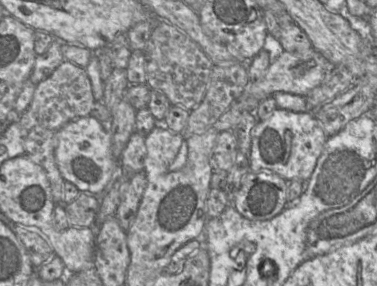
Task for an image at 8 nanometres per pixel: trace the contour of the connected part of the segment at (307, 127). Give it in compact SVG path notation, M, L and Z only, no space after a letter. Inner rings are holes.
M280 108L275 109L266 119L258 121L252 130L251 137L252 143L249 155L251 172L272 171L287 181L298 179L306 182L311 177L328 139L313 112L293 112Z

